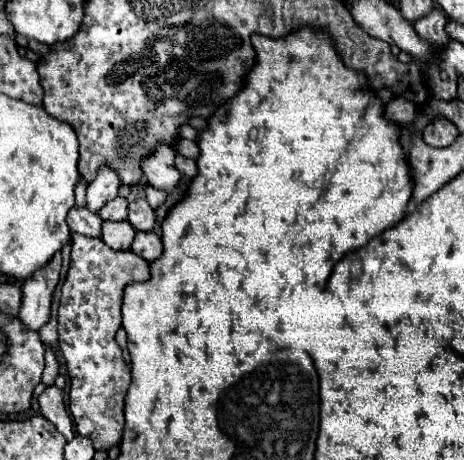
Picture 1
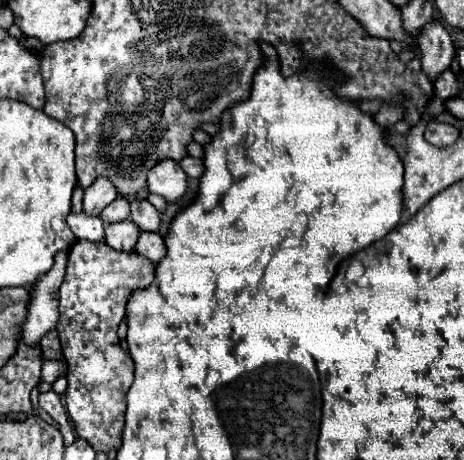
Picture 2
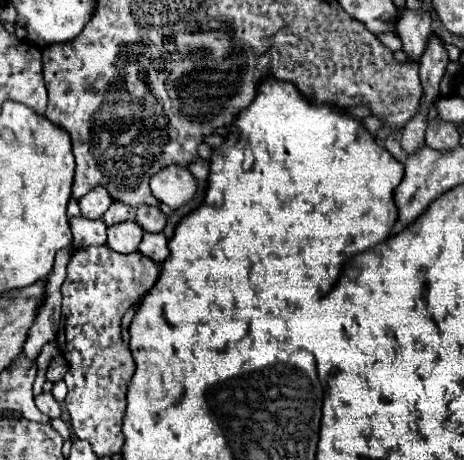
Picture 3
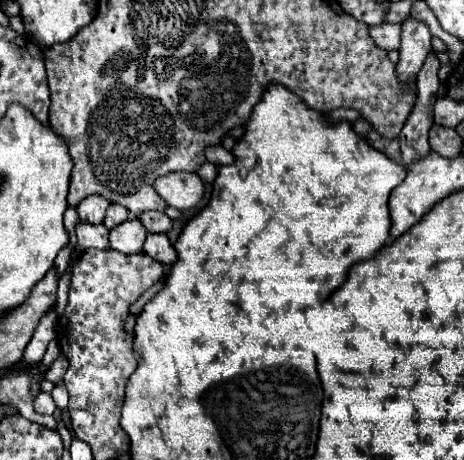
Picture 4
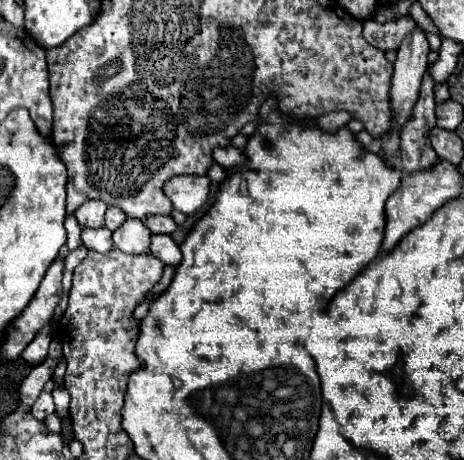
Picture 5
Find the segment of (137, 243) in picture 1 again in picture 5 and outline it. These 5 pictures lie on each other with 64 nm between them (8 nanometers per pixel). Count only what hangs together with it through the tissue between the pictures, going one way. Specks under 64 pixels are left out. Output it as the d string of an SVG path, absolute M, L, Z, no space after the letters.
M152 236L152 244L150 244L150 252L160 258L164 264L172 264L178 266L182 260L182 252L180 246L172 240L172 236Z

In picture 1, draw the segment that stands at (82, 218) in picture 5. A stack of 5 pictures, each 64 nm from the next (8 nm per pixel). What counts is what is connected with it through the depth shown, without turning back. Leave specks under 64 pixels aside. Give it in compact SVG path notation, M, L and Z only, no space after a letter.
M100 168L96 180L88 184L86 206L90 212L98 212L106 202L114 200L120 190L120 178L110 168Z

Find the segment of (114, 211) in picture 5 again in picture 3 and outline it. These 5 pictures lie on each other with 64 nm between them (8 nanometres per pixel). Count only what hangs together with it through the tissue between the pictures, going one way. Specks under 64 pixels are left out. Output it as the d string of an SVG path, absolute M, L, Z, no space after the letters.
M112 202L110 208L104 212L102 220L106 226L114 226L114 224L120 224L124 220L128 220L132 214L130 214L130 208L126 204L120 204L120 202Z

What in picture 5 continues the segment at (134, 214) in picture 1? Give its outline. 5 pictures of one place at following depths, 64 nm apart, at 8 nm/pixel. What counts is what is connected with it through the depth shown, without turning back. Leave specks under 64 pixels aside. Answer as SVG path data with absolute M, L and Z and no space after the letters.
M150 216L146 220L146 226L154 234L172 234L176 230L176 222L172 220L172 216Z

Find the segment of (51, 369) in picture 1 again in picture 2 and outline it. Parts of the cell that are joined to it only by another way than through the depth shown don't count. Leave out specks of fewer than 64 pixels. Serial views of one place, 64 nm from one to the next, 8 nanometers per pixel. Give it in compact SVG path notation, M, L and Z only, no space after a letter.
M46 360L42 366L42 380L52 384L60 376L64 376L64 372L66 372L66 364L62 360Z

